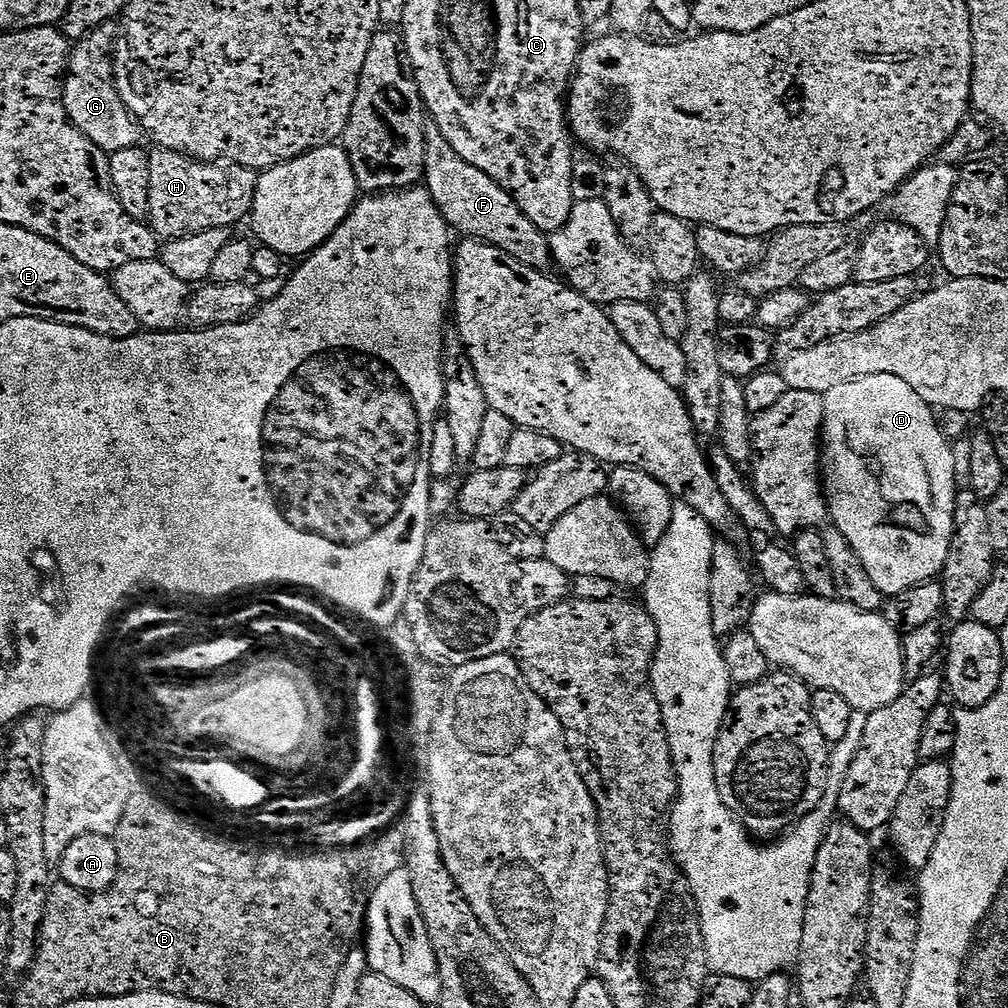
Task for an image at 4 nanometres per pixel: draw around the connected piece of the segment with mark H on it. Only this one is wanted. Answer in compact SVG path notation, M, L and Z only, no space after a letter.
M153 151L150 155L150 227L157 237L168 242L215 228L231 229L231 224L251 213L257 179L253 169L241 168L239 164L217 167L212 162L191 160L181 152Z

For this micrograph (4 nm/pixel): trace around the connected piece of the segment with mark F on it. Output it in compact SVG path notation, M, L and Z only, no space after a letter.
M425 123L424 137L428 145L426 146L423 183L434 198L449 229L453 233L461 232L459 234L461 237L480 240L498 250L506 250L506 254L510 254L510 258L518 258L518 262L539 272L547 273L548 267L551 269L554 264L549 233L534 226L534 222L530 222L530 218L526 218L526 214L520 209L518 202L514 202L514 198L510 198L510 194L506 194L506 190L502 190L502 186L498 186L498 182L494 182L494 178L490 178L482 170L478 170L478 166L470 166L470 162L466 162L466 158L462 158L462 154L458 154L454 150L454 146L450 146L450 142L446 142L446 138L442 138L436 124Z

